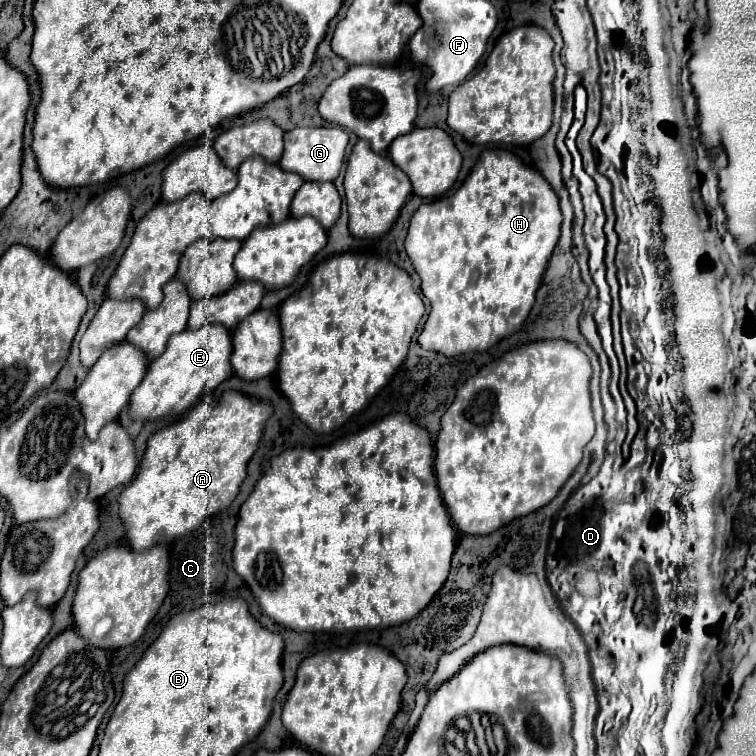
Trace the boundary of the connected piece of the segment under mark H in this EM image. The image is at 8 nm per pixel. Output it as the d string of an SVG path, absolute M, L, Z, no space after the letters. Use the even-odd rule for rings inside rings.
M484 150L472 172L452 196L422 204L408 228L406 254L422 280L422 292L430 300L432 310L418 336L426 350L444 356L460 356L466 352L484 352L502 338L516 332L526 320L550 254L560 238L560 202L544 182L544 176L526 166L508 150Z

